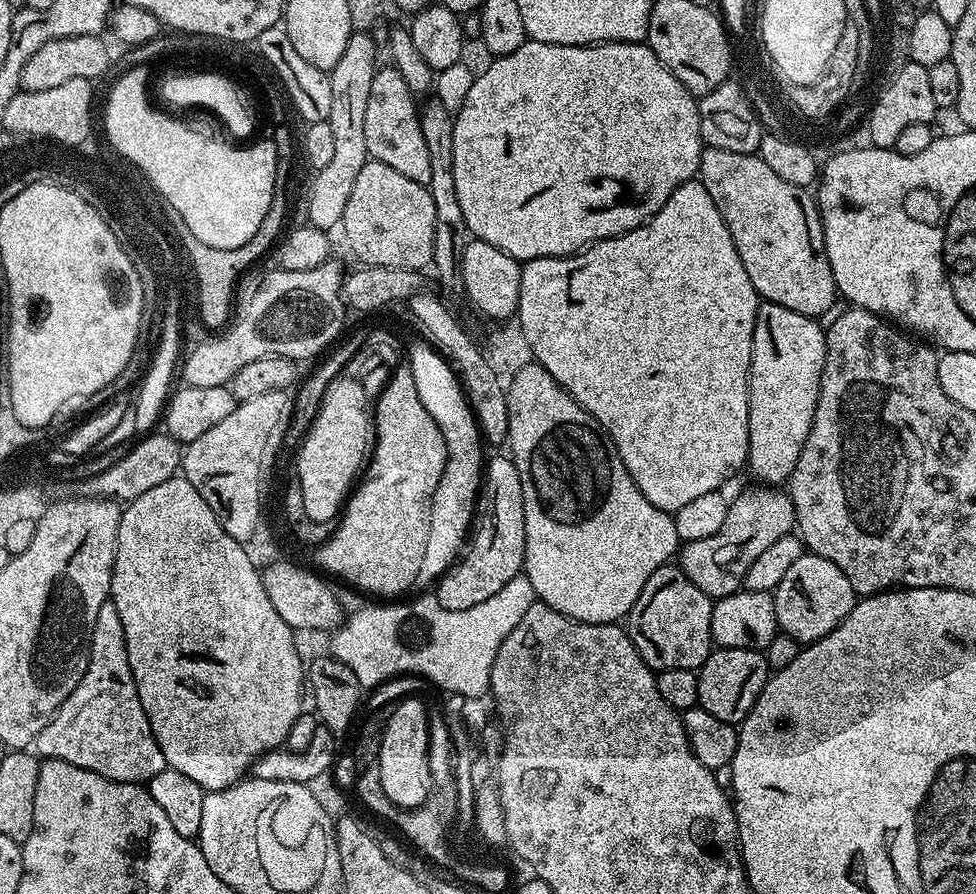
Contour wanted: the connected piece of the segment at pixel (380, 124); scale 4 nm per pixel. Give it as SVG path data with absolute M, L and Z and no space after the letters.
M377 67L374 82L370 82L370 98L366 102L366 122L362 122L362 130L366 134L366 150L371 159L386 162L386 166L398 170L398 174L406 174L406 178L428 185L430 154L422 138L420 113L415 102L414 95L396 67Z

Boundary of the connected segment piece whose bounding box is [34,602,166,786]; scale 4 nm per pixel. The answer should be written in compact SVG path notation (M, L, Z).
M111 602L98 610L88 665L78 686L74 686L70 698L62 702L46 730L38 734L34 752L44 760L70 762L70 766L82 766L82 770L102 774L102 778L141 786L147 785L154 774L162 774L166 767L154 730L150 730L146 710L142 710L138 698L138 686L126 654L122 618L118 618L118 610Z

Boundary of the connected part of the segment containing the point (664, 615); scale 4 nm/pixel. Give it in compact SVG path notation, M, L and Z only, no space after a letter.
M669 562L654 570L638 594L638 602L628 611L626 631L638 654L653 670L690 668L699 670L714 650L710 618L713 597L707 596L675 563Z

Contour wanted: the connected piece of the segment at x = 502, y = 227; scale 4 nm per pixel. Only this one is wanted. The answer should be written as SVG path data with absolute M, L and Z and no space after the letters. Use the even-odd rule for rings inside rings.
M525 39L522 46L518 46L518 50L514 50L510 54L505 56L497 56L491 61L493 64L485 70L484 73L477 75L473 82L473 86L470 87L470 92L466 95L466 100L462 102L462 106L454 113L454 119L452 125L454 126L454 190L458 190L458 202L462 206L462 214L466 218L466 226L469 233L477 240L485 240L490 242L490 246L498 246L498 250L502 250L506 254L510 254L515 260L521 262L527 262L529 260L537 260L538 258L546 258L547 256L571 256L579 253L585 246L591 245L597 240L608 240L611 236L621 236L624 232L632 232L639 229L643 224L644 216L648 216L649 212L653 212L653 209L662 207L666 202L666 198L670 198L670 194L674 194L674 190L678 190L678 186L682 186L682 182L693 179L700 171L700 154L702 151L702 141L700 139L700 105L697 97L686 90L686 86L682 86L682 82L678 82L678 78L674 78L674 74L670 74L670 70L666 70L666 66L662 62L658 62L658 58L654 54L654 50L648 47L647 43L641 42L639 44L609 44L607 42L603 44L575 44L574 46L562 46L561 44L551 44L550 42L538 42L537 40ZM564 170L572 170L572 174L578 174L578 186L572 184L572 190L570 190L570 206L564 208ZM588 182L594 182L594 186L586 186ZM586 190L602 190L602 196L600 196L600 210L598 210L598 220L594 220L594 210L590 208L592 202L588 206L584 206L586 210L586 218L578 218L578 216L572 216L572 214L578 214L576 210L576 204L582 204L582 202L576 202L576 200L582 200L586 196L582 194L588 194Z

